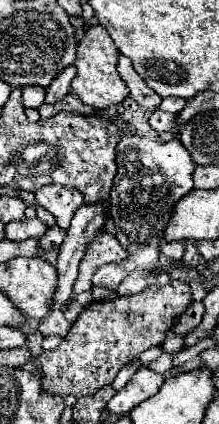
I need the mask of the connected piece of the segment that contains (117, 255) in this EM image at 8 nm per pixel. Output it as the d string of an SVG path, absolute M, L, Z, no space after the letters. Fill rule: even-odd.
M98 234L86 248L86 254L80 262L80 274L76 278L74 284L74 292L80 294L84 290L90 290L90 280L94 276L94 272L104 266L104 264L112 264L112 262L122 262L126 260L128 252L120 246L120 242L112 236L112 234Z

